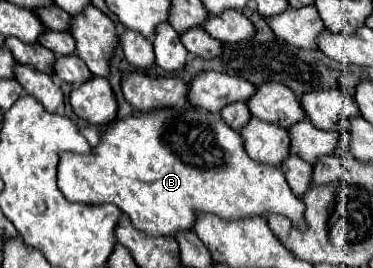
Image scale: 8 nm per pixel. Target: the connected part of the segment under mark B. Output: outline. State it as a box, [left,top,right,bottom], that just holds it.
[58,109,306,237]

